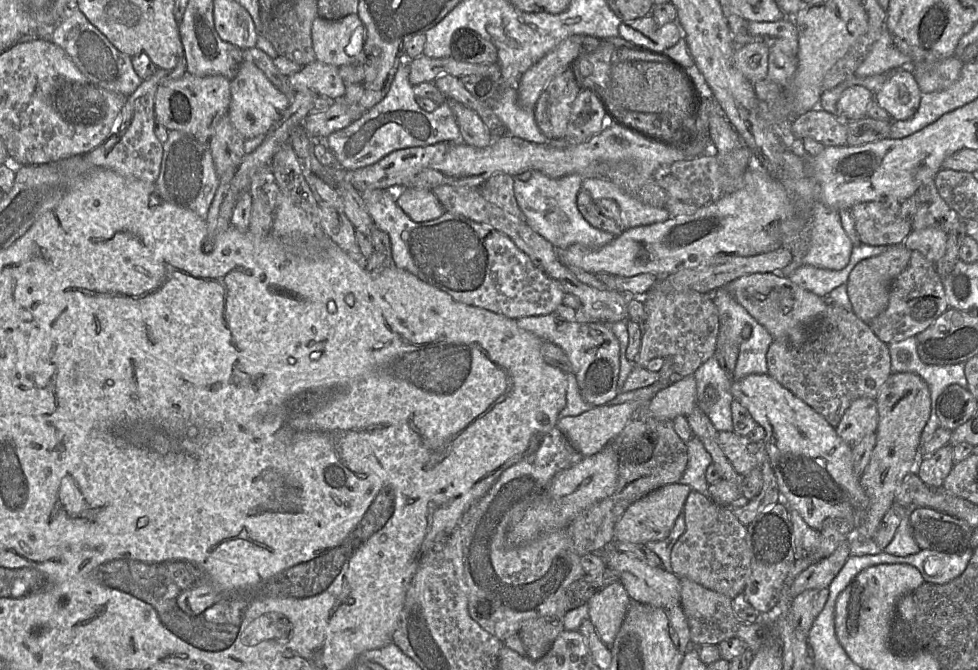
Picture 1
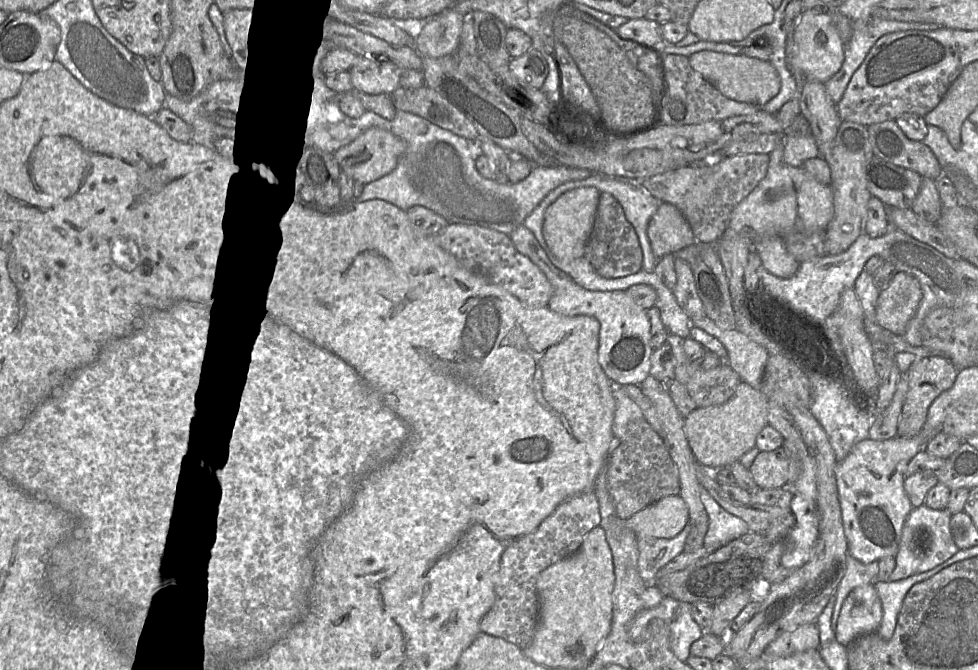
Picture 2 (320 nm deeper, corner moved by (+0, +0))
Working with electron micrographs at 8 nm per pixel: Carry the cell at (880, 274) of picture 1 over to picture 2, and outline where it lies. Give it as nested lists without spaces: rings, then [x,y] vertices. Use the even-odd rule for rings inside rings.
[[[895,272],[888,285],[879,293],[875,311],[876,323],[893,334],[903,335],[921,299],[922,290],[917,278],[906,272]]]

